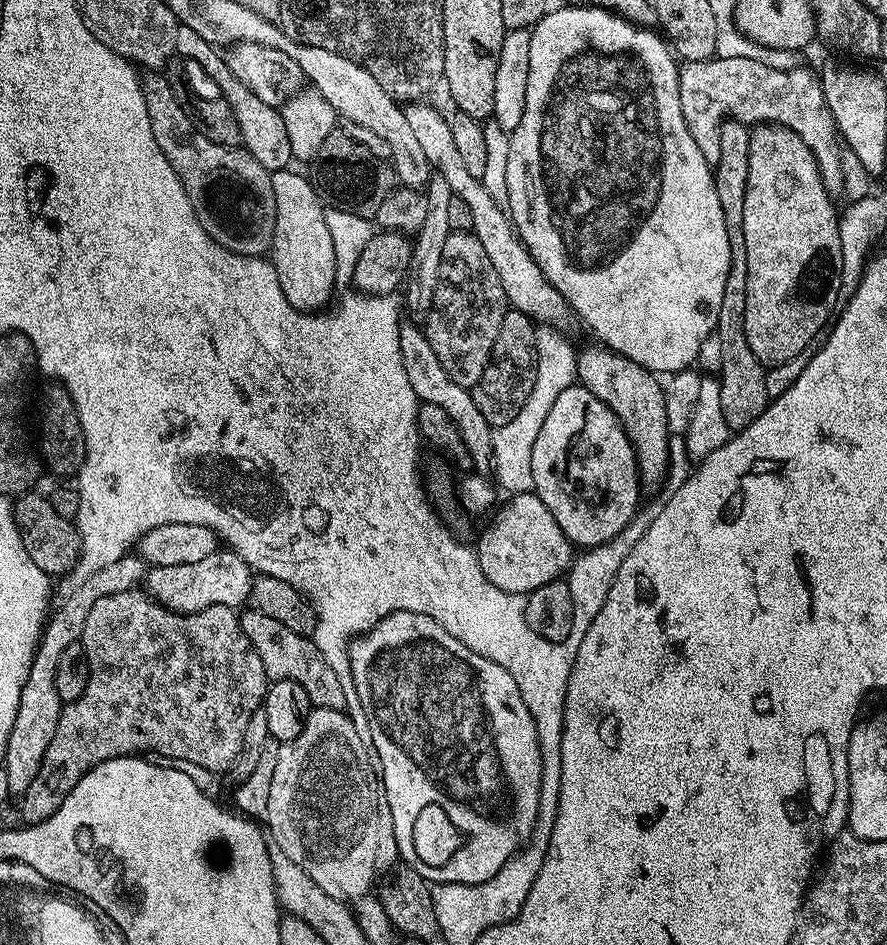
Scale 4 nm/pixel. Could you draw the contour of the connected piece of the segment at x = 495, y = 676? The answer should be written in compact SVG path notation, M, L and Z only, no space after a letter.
M395 612L382 618L369 632L357 636L348 645L350 654L350 674L354 678L354 690L358 698L362 698L362 710L366 710L368 719L368 736L370 748L378 761L378 772L382 777L382 796L386 801L386 816L393 828L393 836L397 839L399 859L413 872L433 885L440 884L481 884L502 866L511 856L523 849L533 839L533 830L538 814L538 798L542 786L542 758L538 746L538 730L534 730L534 718L530 710L526 710L526 702L522 702L520 687L498 666L498 662L490 662L490 658L482 658L482 654L474 654L454 634L446 634L446 630L434 618L426 614L413 612Z

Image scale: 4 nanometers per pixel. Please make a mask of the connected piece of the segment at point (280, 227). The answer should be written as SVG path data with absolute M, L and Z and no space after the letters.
M292 171L272 173L276 217L270 259L276 267L278 282L282 286L282 294L286 294L286 302L290 302L290 306L294 306L299 312L315 313L323 309L323 304L334 295L334 245L330 231L327 230L324 217L326 208L319 191L309 177L307 180Z

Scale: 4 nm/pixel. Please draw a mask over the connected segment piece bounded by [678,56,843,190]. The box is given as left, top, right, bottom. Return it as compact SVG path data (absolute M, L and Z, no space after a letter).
M716 56L710 60L690 60L680 68L680 81L678 82L678 98L682 106L682 118L694 138L698 142L698 150L707 158L709 165L716 165L720 153L720 125L725 119L731 117L740 120L743 124L755 126L757 124L781 124L783 128L794 130L806 146L814 154L820 167L824 184L829 190L836 190L843 182L842 170L842 139L836 131L836 123L832 111L826 106L824 91L820 85L820 77L804 66L792 69L778 70L766 66L762 62L754 62L754 58L722 58Z

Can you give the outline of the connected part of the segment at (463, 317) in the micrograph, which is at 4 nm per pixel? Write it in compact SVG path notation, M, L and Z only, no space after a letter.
M451 231L438 266L434 302L422 327L434 354L438 354L438 362L442 362L458 386L470 390L478 378L482 378L492 353L494 338L498 338L498 326L502 326L502 318L509 308L498 270L494 269L475 233Z

